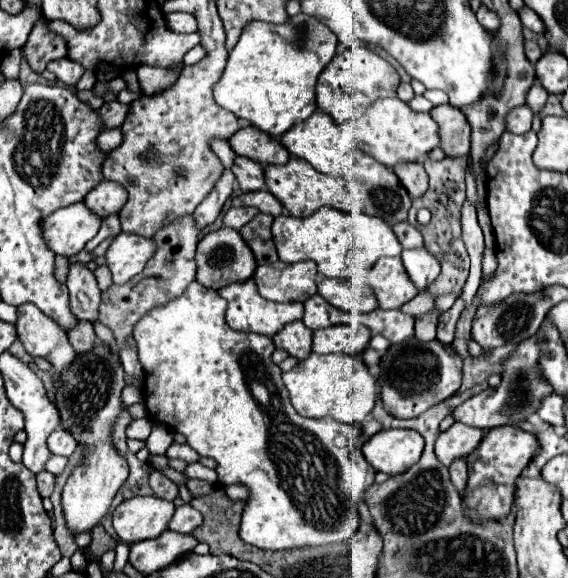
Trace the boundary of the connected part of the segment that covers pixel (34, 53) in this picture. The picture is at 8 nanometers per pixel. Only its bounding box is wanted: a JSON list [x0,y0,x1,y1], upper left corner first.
[22,16,68,72]

